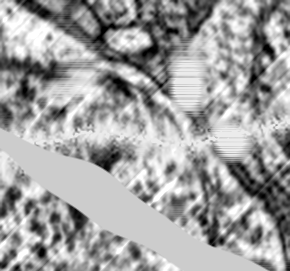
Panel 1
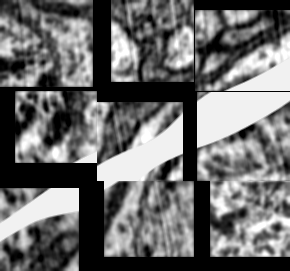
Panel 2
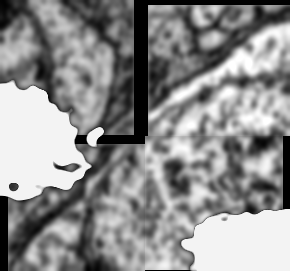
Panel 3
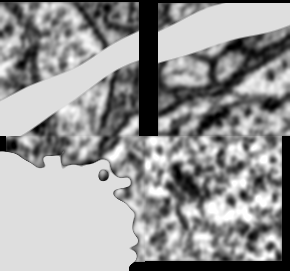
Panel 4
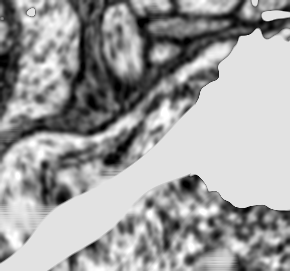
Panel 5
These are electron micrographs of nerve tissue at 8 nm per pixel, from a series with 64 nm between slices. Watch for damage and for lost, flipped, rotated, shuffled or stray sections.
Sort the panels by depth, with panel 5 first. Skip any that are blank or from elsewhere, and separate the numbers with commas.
5, 2, 4, 1, 3

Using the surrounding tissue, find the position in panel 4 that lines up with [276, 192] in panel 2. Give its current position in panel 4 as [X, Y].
[208, 177]

